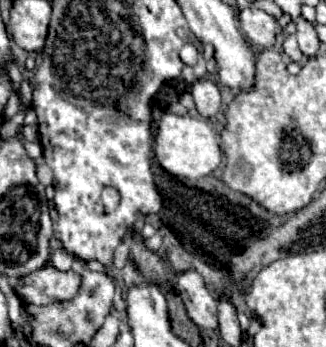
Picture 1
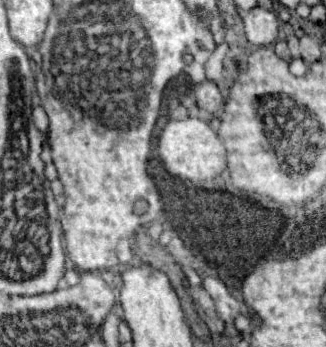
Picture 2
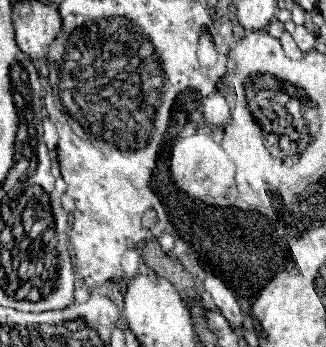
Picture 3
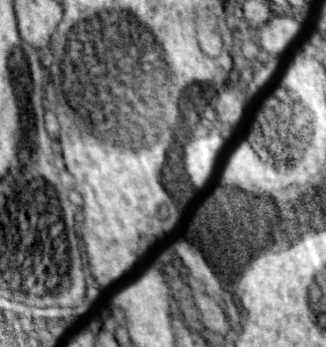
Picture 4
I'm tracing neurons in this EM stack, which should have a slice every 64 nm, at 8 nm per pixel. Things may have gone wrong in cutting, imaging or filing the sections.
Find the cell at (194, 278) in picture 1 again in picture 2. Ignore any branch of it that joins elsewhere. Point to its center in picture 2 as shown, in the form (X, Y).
(206, 310)

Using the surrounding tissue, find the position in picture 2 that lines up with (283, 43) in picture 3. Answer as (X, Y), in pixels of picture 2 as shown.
(290, 58)

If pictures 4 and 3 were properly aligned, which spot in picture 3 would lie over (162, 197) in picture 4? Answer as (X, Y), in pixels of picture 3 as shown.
(152, 201)

